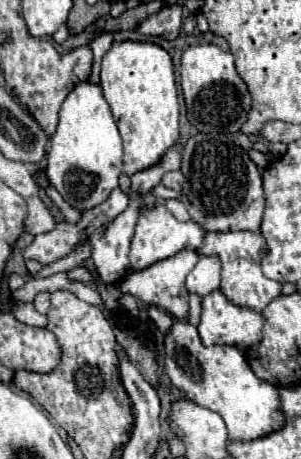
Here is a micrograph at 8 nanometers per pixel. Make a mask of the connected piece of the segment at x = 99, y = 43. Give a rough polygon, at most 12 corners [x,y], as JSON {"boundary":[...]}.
{"boundary":[[112,33],[98,35],[90,47],[94,65],[90,83],[96,85],[100,73],[100,59],[112,45]]}

